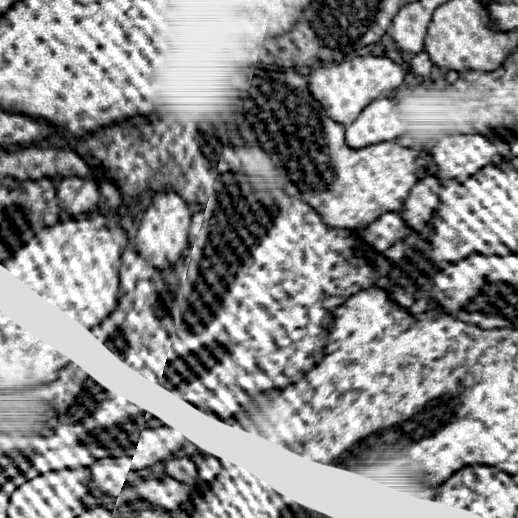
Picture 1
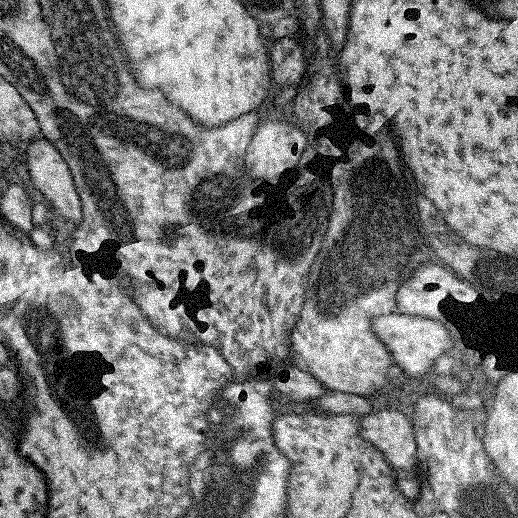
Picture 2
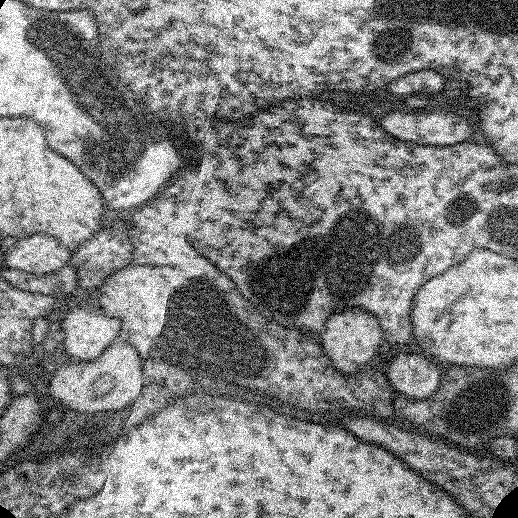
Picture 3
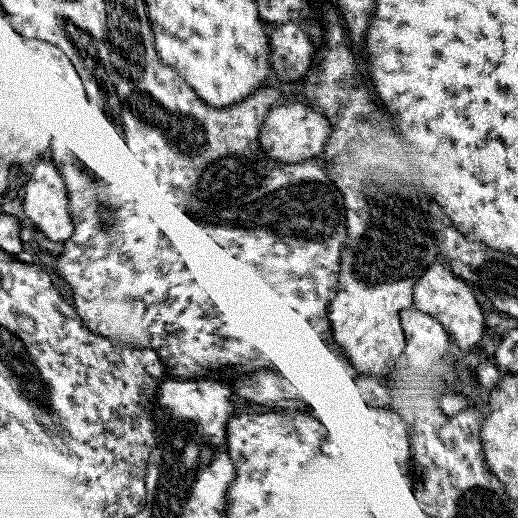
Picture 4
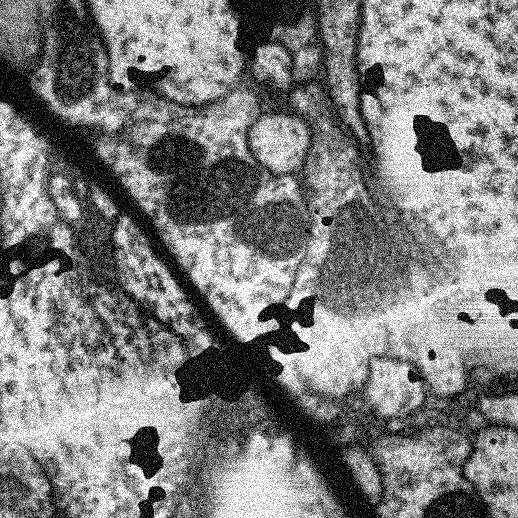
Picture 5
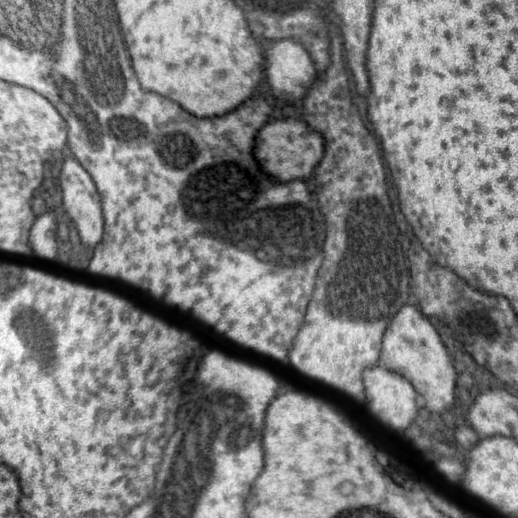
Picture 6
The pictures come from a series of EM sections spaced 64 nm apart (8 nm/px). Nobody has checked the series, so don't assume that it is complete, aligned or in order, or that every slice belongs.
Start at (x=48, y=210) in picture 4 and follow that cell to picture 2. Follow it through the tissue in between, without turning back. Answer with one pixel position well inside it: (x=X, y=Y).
(x=50, y=175)

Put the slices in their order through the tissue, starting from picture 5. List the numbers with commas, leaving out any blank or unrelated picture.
5, 3, 6, 4, 2, 1

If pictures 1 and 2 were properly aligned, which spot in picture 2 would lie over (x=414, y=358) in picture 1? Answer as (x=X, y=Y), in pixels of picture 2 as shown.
(x=159, y=417)

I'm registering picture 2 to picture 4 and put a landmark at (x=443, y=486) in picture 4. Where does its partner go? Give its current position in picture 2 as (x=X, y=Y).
(x=446, y=483)

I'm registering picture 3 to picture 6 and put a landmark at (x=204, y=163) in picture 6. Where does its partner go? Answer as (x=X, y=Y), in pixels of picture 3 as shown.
(x=383, y=256)

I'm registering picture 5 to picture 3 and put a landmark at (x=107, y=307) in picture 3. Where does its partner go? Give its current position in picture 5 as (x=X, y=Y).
(x=359, y=381)

